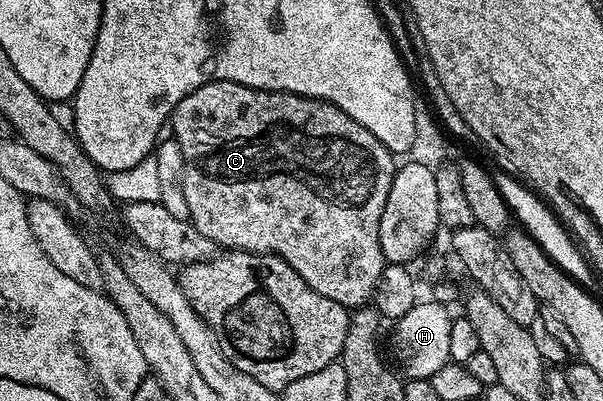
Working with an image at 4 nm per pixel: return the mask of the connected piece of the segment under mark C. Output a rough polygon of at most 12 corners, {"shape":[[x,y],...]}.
{"shape":[[178,101],[188,219],[373,298],[398,163],[333,103]]}

